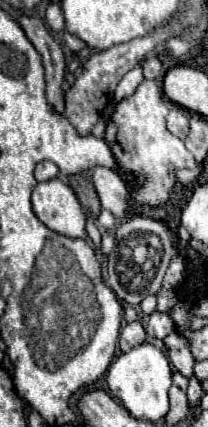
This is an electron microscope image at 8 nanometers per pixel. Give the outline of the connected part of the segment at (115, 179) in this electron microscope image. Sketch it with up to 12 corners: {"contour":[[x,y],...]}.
{"contour":[[94,167],[92,183],[114,217],[124,217],[130,191],[108,167]]}

